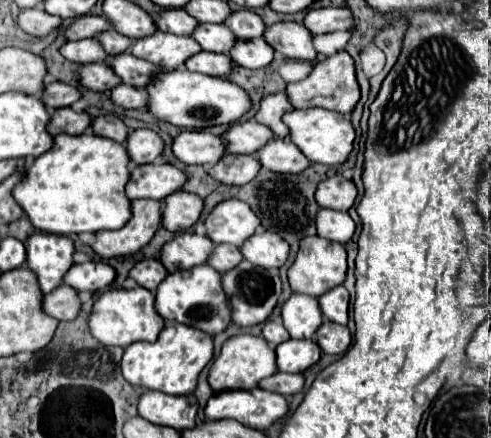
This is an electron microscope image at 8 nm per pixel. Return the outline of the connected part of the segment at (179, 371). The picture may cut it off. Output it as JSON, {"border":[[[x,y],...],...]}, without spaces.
{"border":[[[185,324],[167,326],[155,342],[135,342],[131,344],[121,360],[123,376],[133,386],[145,386],[149,390],[159,390],[173,396],[191,394],[197,388],[197,378],[203,368],[213,358],[213,338],[197,328],[187,328]]]}

